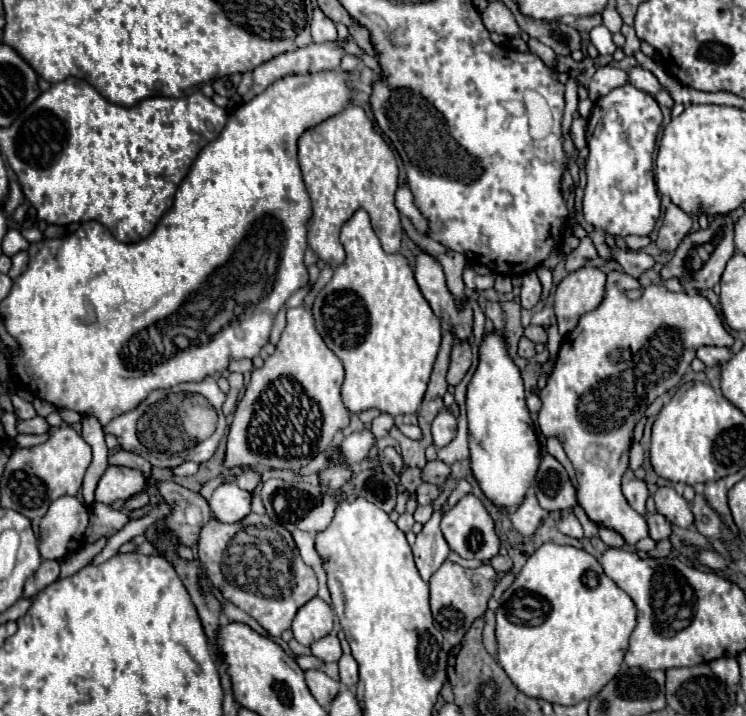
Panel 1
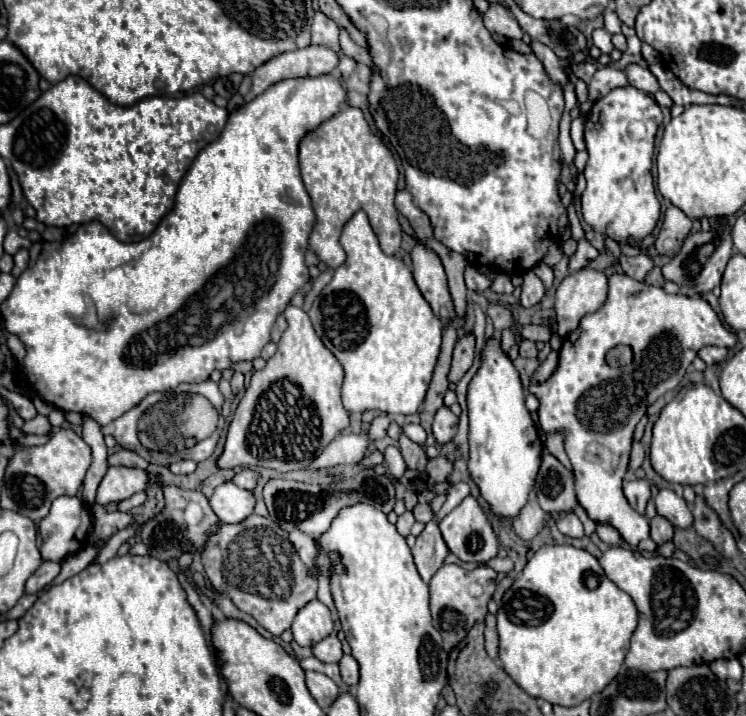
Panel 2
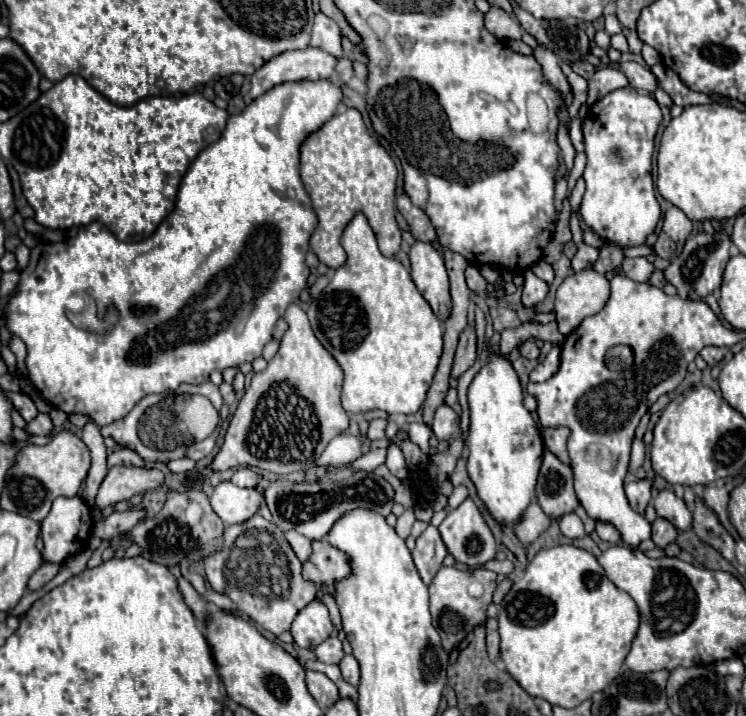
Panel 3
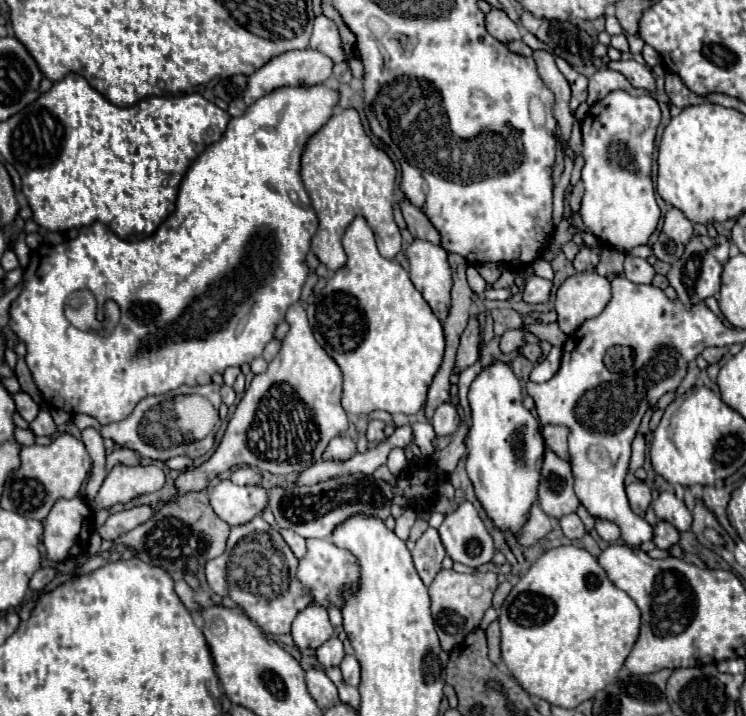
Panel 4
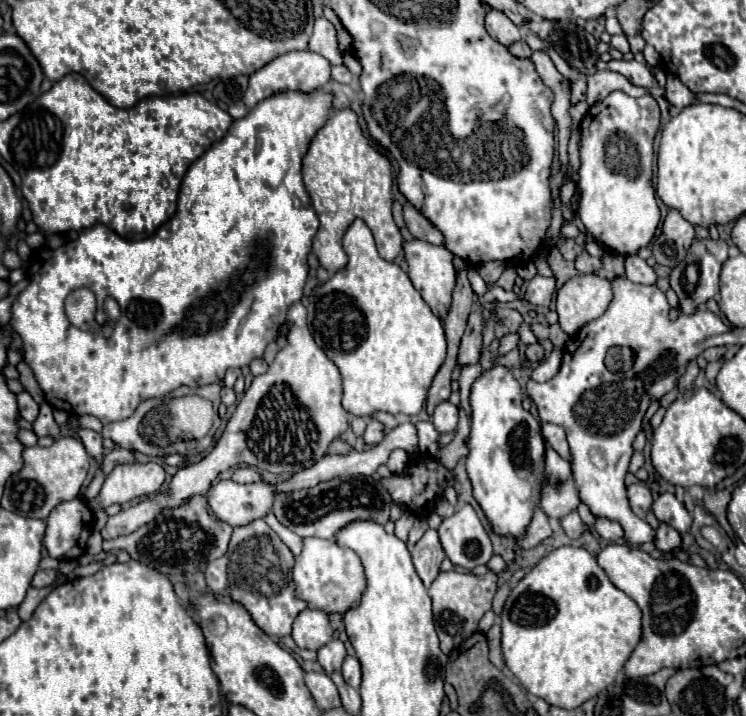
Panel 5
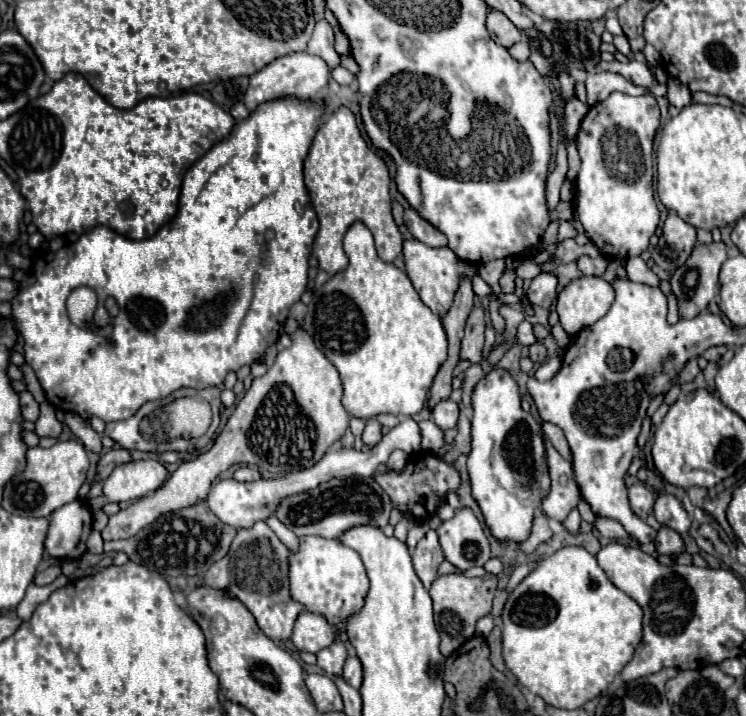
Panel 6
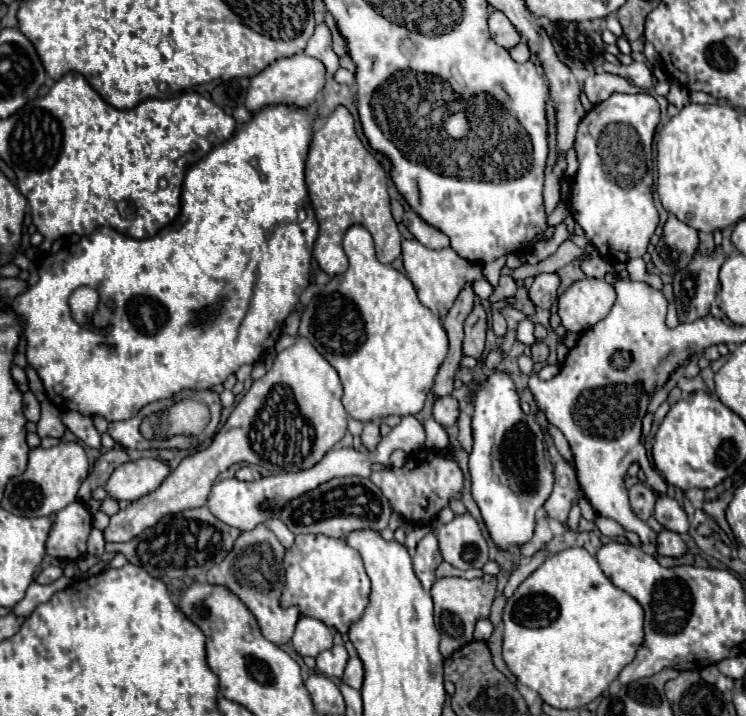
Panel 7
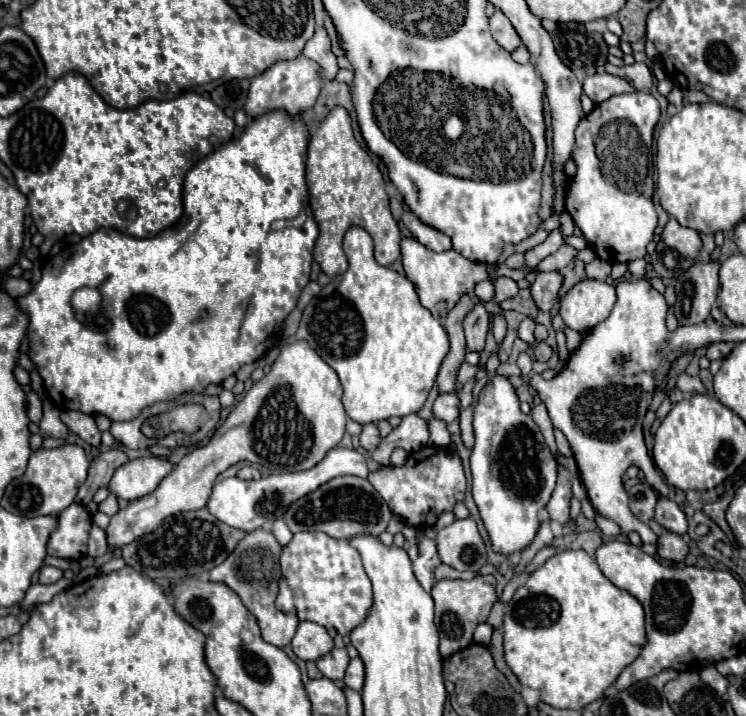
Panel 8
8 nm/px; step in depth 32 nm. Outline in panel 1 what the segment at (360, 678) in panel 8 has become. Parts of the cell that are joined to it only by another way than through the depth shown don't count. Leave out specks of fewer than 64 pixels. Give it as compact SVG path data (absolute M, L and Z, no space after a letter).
M344 654L338 660L338 668L340 668L340 682L348 688L354 688L358 682L358 664L350 654Z

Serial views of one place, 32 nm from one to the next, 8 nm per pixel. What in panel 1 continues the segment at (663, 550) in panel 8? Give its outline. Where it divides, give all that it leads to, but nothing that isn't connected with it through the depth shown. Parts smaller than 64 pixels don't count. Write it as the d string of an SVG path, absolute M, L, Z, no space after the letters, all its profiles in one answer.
M658 512L656 514L646 514L646 522L648 522L648 534L652 540L664 540L670 536L670 522L660 516Z

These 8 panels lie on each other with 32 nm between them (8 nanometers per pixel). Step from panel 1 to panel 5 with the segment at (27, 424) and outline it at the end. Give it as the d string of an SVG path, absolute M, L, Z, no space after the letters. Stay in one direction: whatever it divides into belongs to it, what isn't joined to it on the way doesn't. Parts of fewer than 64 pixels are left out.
M46 402L40 404L40 414L38 414L38 418L34 420L32 430L34 430L36 436L52 436L52 438L58 438L60 426L54 422L50 404L46 404Z

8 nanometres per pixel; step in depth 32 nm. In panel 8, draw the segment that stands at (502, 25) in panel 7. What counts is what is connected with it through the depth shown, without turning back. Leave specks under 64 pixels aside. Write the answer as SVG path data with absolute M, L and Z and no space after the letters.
M496 10L490 16L490 32L492 32L494 40L508 52L512 52L520 46L520 36L512 28L512 24L508 24L508 18L500 10Z

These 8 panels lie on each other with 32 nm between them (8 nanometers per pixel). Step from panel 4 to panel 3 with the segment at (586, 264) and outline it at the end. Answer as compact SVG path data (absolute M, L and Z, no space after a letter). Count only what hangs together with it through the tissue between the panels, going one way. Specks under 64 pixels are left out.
M582 242L582 244L578 244L578 252L572 258L572 270L580 272L584 268L590 268L596 262L596 258L598 258L598 250L588 246L586 242Z

